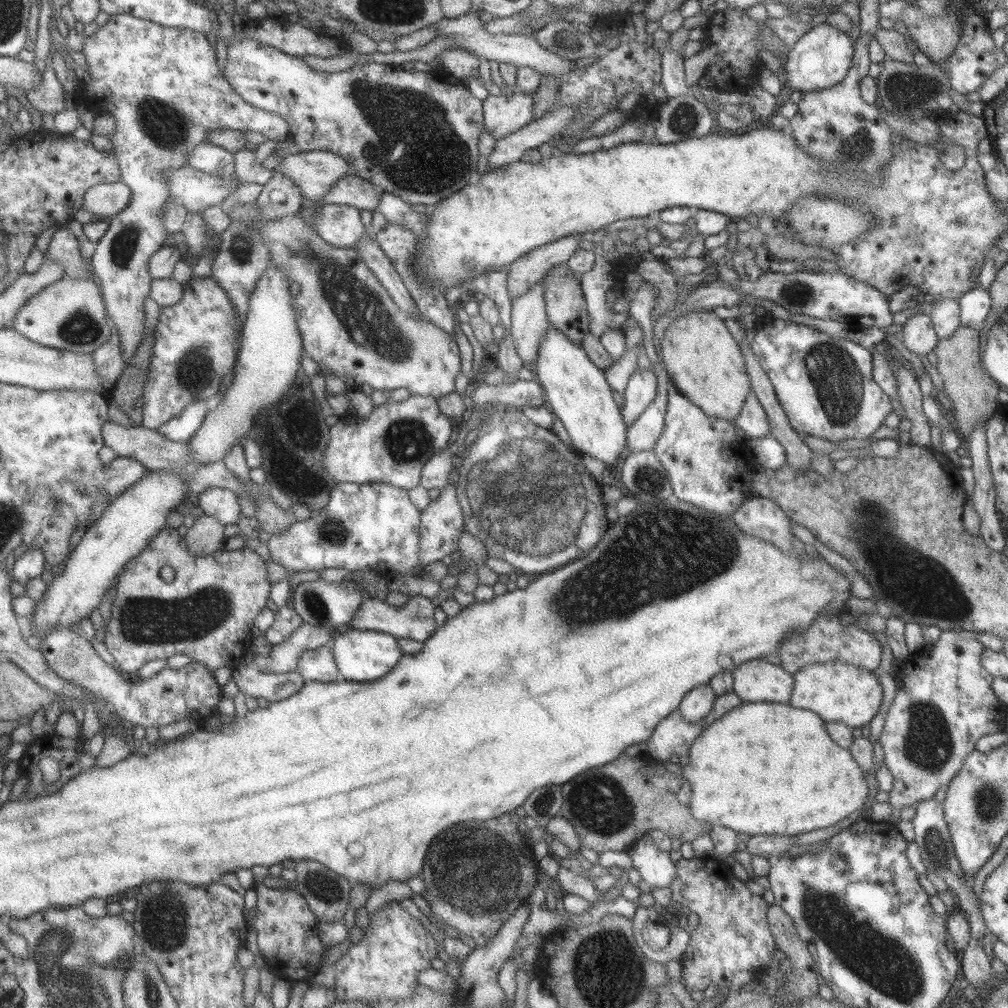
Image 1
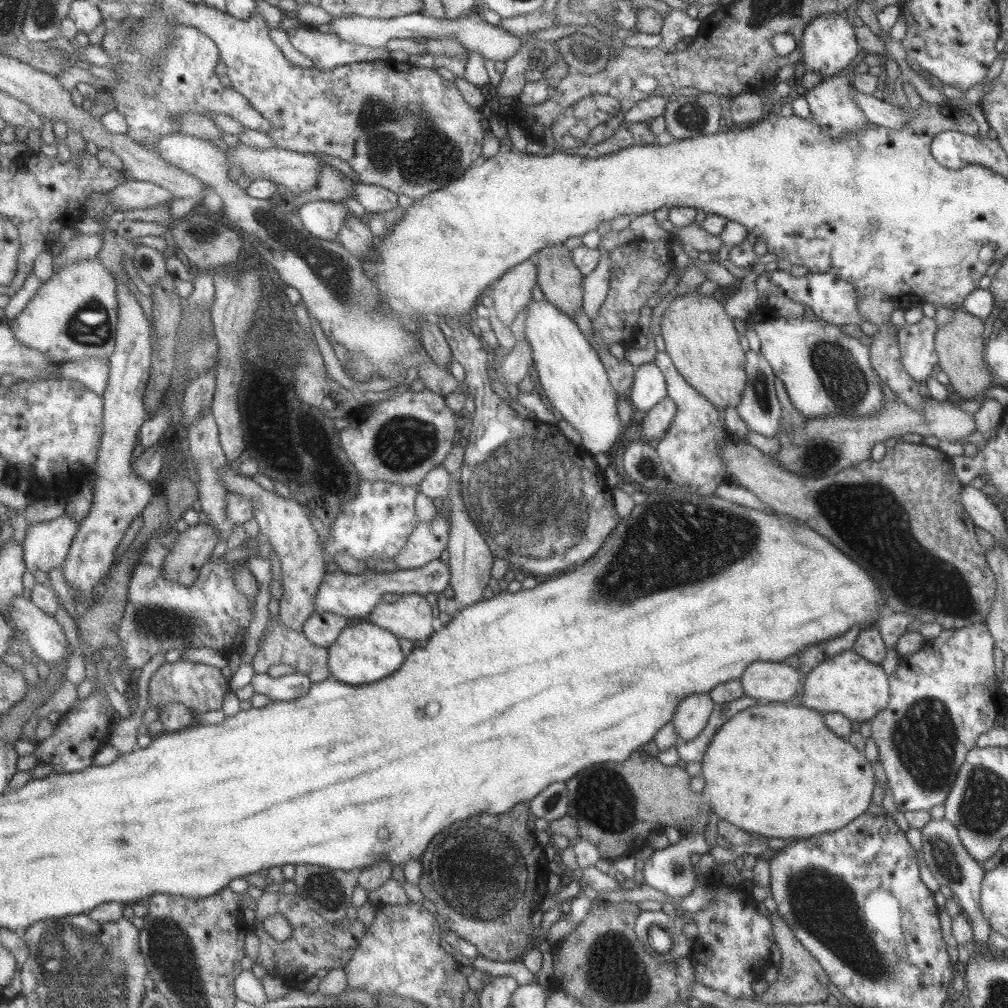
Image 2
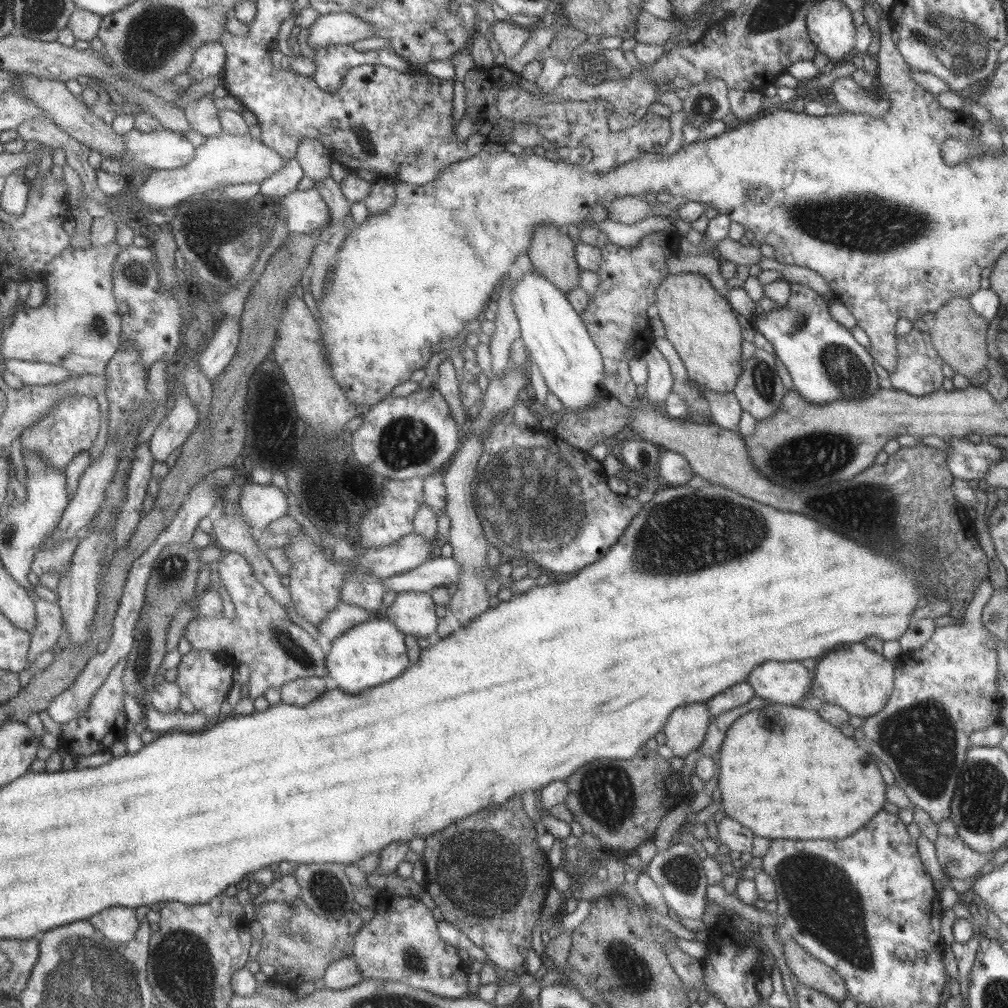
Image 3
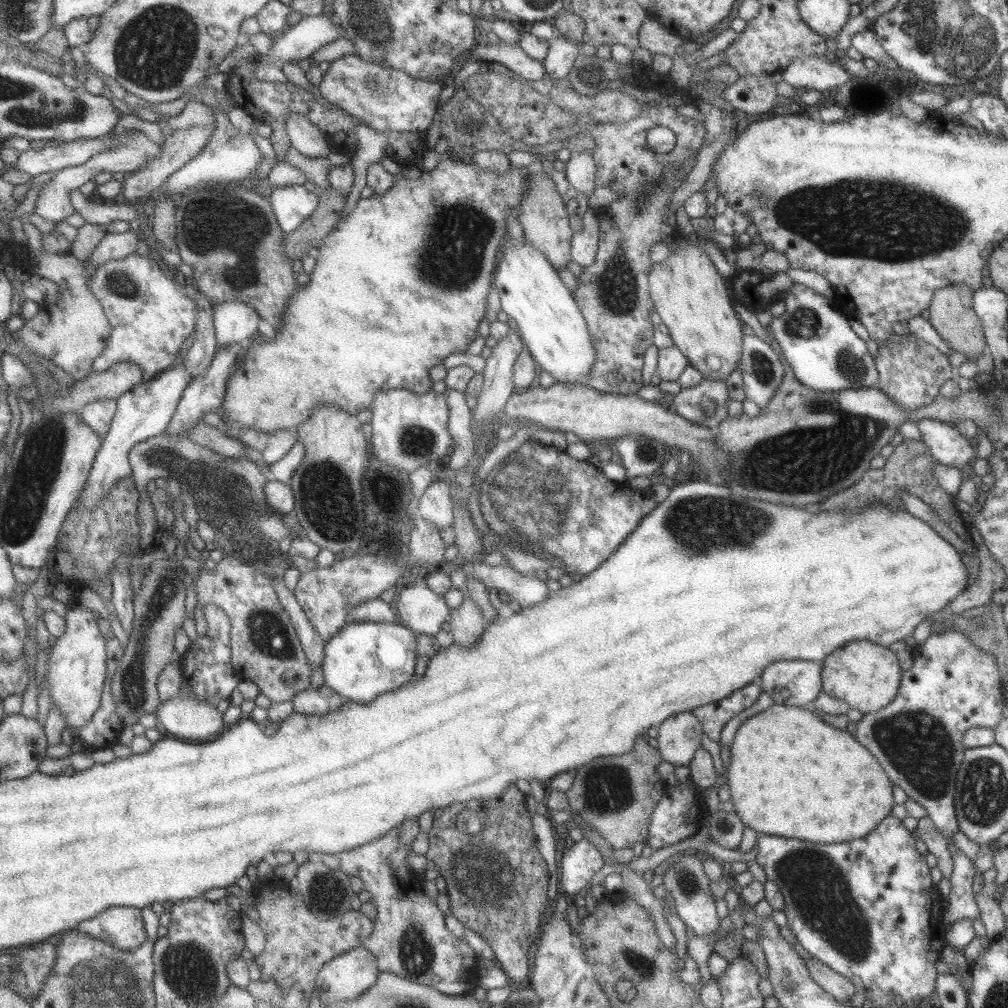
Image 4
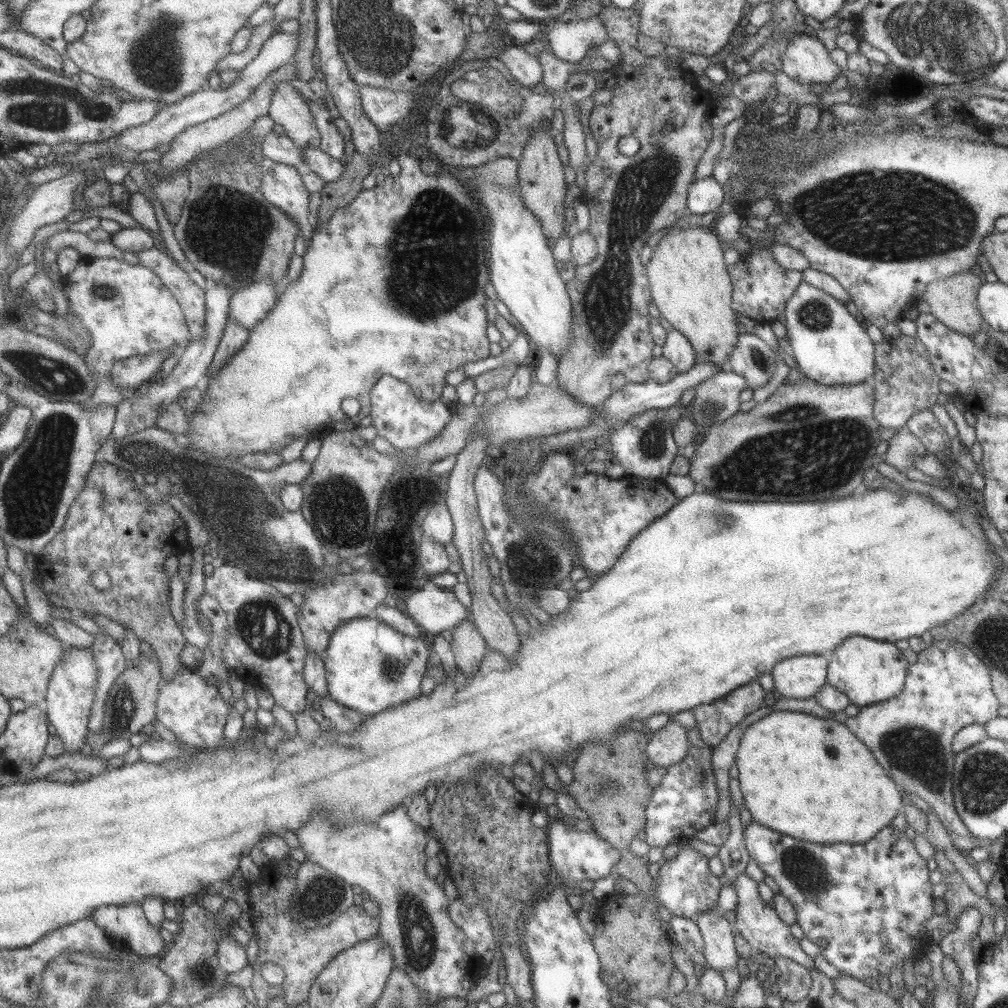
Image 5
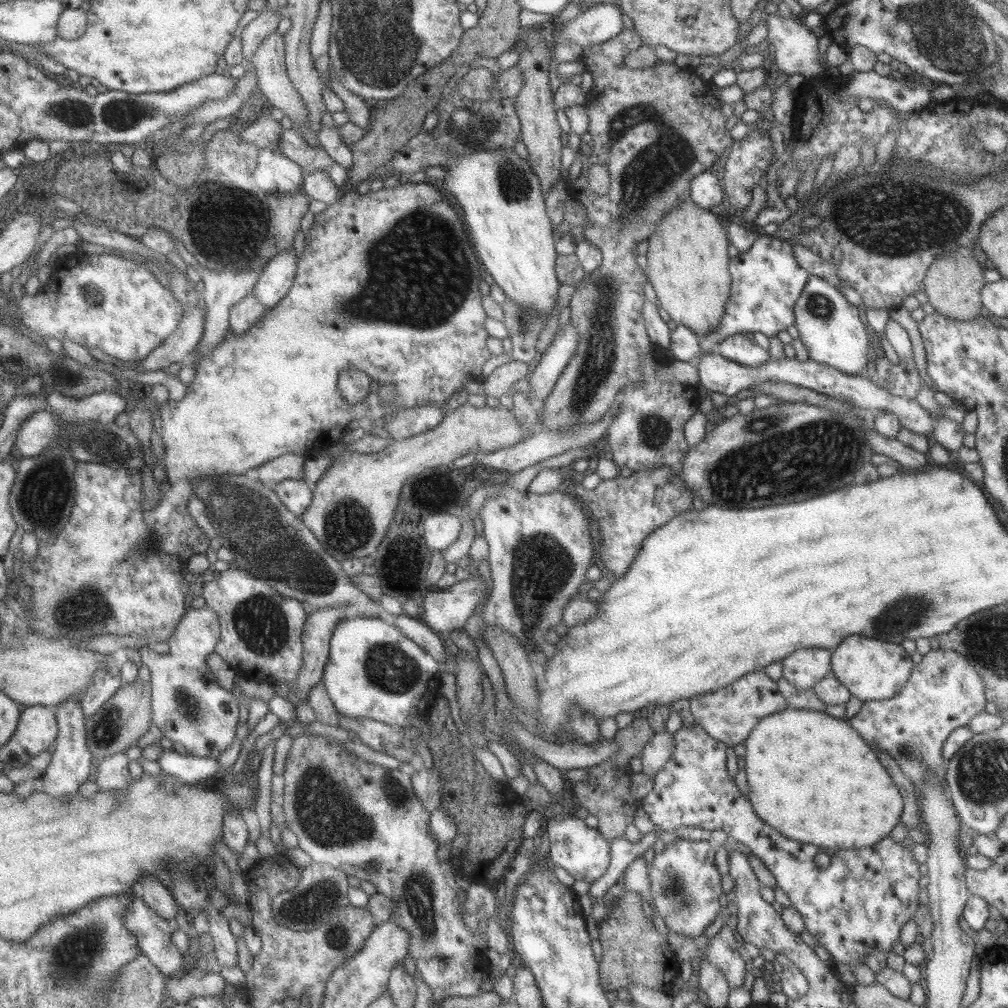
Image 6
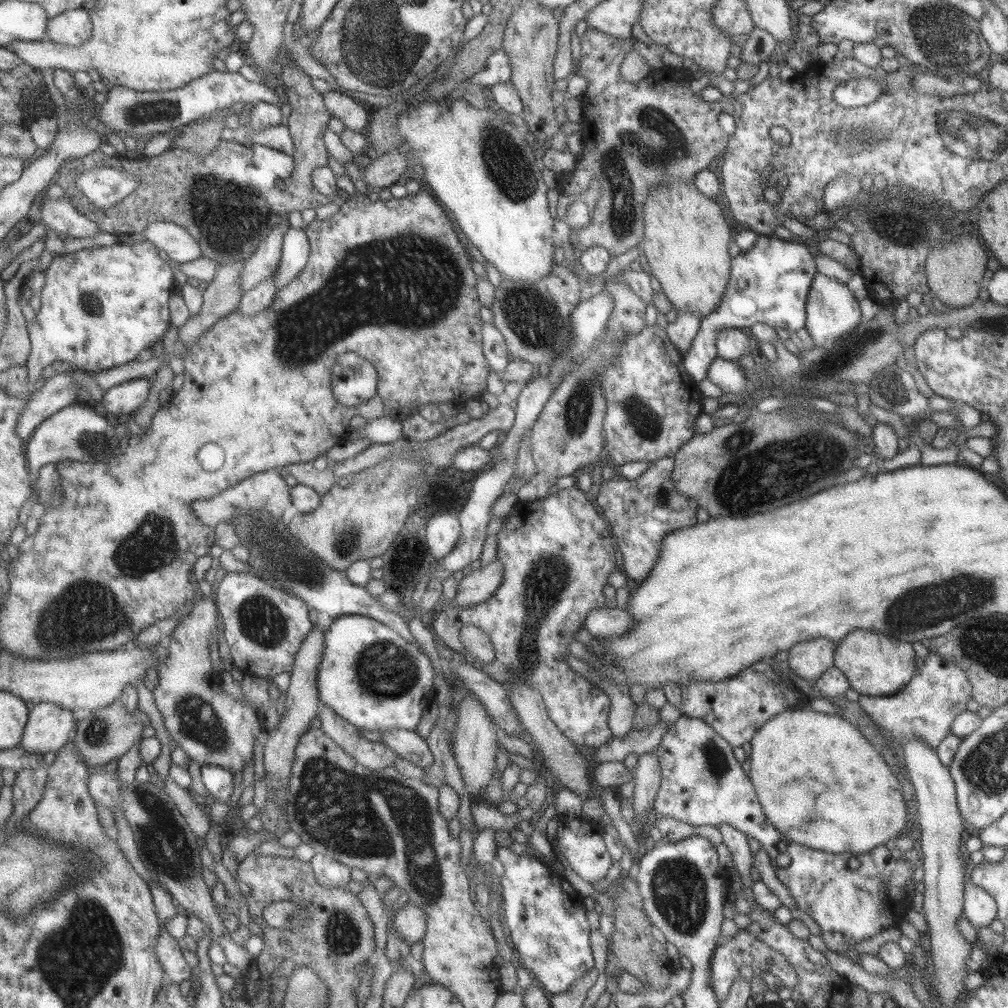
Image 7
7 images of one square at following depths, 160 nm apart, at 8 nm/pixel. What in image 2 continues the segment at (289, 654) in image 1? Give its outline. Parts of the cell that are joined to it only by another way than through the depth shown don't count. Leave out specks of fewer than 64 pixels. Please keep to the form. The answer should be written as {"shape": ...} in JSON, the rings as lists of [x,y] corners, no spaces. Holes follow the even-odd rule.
{"shape":[[[330,612],[315,613],[305,622],[300,630],[303,636],[315,646],[327,648],[336,638],[339,632],[353,621],[347,620]]]}

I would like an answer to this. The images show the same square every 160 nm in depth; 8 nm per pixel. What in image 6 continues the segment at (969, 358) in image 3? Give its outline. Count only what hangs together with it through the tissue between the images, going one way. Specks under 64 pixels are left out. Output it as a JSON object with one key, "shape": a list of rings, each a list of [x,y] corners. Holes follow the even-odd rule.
{"shape":[[[956,251],[941,256],[929,265],[923,279],[928,303],[939,314],[953,320],[967,322],[977,318],[981,308],[980,290],[986,283],[982,272],[979,263],[967,252]]]}

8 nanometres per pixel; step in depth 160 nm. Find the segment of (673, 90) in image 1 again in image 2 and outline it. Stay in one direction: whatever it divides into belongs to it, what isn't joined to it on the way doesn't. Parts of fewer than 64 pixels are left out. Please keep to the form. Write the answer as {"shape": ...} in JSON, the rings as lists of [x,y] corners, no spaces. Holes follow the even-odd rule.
{"shape":[[[670,9],[662,17],[662,27],[658,32],[661,36],[659,47],[665,52],[675,52],[676,44],[685,36],[693,38],[699,27],[700,20],[689,17],[685,10]]]}

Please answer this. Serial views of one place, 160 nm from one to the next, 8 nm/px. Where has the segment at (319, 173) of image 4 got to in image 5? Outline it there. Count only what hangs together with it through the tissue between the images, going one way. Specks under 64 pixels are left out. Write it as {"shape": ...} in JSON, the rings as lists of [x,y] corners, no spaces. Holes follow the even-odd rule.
{"shape":[[[269,131],[261,139],[261,156],[279,164],[293,166],[296,169],[304,169],[304,156],[298,147],[286,136]]]}

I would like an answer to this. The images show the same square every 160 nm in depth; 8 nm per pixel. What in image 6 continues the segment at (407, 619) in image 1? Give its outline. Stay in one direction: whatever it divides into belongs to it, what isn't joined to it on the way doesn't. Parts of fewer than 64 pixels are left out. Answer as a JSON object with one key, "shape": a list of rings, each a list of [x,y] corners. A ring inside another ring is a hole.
{"shape":[[[471,576],[440,591],[427,591],[422,607],[424,620],[421,622],[435,633],[461,630],[472,616],[478,600],[486,593],[484,584],[481,577]]]}

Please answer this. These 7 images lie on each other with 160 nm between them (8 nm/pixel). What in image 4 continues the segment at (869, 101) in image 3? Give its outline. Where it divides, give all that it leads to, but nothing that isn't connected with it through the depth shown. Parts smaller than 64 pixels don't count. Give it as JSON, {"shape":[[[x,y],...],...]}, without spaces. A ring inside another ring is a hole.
{"shape":[[[798,56],[781,71],[781,81],[826,93],[850,80],[843,66],[825,61],[824,56]]]}

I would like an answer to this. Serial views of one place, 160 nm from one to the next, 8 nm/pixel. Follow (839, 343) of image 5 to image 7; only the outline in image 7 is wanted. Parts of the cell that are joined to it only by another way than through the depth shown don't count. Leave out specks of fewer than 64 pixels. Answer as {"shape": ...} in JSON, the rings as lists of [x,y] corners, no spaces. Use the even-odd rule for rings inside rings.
{"shape":[[[816,272],[806,296],[804,318],[804,328],[809,333],[813,345],[821,347],[825,343],[837,343],[841,338],[847,337],[862,321],[858,301],[847,289],[846,283]]]}

